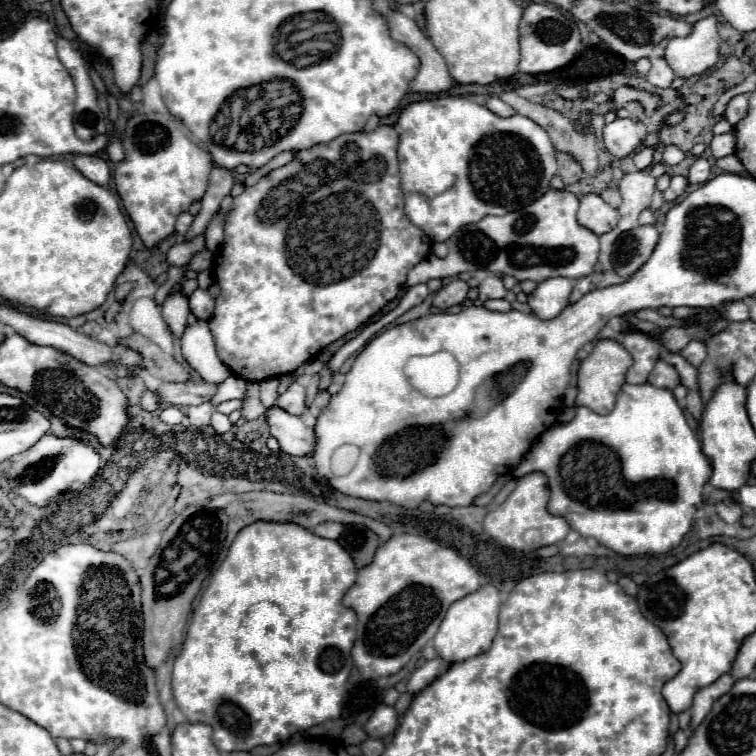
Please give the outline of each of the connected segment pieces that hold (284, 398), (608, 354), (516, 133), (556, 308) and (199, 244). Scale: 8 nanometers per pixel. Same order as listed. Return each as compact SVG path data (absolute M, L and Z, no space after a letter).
M292 382L290 388L284 394L278 396L276 406L286 410L288 414L300 416L306 410L306 404L304 404L304 386L300 382Z
M598 340L594 344L594 350L580 362L578 370L578 396L576 396L576 406L586 406L598 414L606 414L614 408L616 394L620 386L624 384L624 374L632 364L632 356L626 352L622 344L616 340Z
M440 96L408 104L400 112L398 126L402 130L398 162L406 202L404 214L434 242L446 242L458 228L474 224L488 214L502 216L526 208L526 204L532 204L550 188L550 180L556 174L556 150L542 126L522 114L510 118L496 116L466 96Z
M548 278L536 286L536 290L528 296L528 304L534 314L542 320L556 318L566 306L574 282L570 278Z
M204 234L192 238L192 240L184 240L180 244L174 244L168 250L168 262L172 266L186 266L202 250L206 250L206 236Z

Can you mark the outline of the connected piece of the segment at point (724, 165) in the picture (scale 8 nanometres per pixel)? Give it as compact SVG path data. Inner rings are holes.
M730 154L730 156L726 156L726 158L720 158L720 160L718 160L718 166L720 166L724 172L728 170L728 172L736 172L736 174L744 170L742 162L740 162L734 154Z

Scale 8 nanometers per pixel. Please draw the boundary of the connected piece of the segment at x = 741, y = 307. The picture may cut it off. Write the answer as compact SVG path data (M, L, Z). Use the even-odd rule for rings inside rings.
M730 302L726 308L724 308L724 314L722 314L726 320L734 322L734 320L746 320L748 318L748 306L746 302Z

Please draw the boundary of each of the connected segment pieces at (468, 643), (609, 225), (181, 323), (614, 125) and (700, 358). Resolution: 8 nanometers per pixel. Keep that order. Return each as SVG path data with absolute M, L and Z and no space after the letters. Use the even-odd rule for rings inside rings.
M492 584L482 586L480 590L464 596L462 600L456 600L448 608L440 624L440 630L434 636L434 648L438 656L452 664L486 652L498 632L498 610L500 610L500 592Z
M586 194L580 198L578 222L594 234L610 232L620 220L620 212L602 200L600 194Z
M176 282L162 304L162 318L168 324L170 332L176 338L182 338L182 332L188 324L190 318L190 306L188 306L188 296L182 292L182 282Z
M616 118L604 126L604 146L614 158L624 158L642 144L638 122L630 118Z
M692 340L686 348L682 348L680 352L692 366L700 366L704 360L706 360L706 346L704 344L698 344L698 340Z

